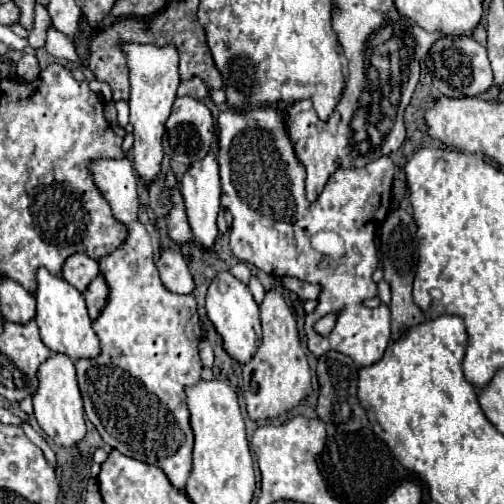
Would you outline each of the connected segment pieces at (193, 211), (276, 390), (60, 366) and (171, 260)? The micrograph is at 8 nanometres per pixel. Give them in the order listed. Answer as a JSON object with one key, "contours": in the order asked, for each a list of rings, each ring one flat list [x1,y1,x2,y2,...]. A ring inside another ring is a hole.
{"contours":[[[208,152,204,160,200,162,194,162,188,172,184,174,182,178,182,196,184,196,184,202,186,202,186,214,188,214,188,220,190,220,190,226,192,226,192,234,196,238,196,242,210,250,218,238,218,228,216,228,216,214,220,210,220,194,222,194,222,188,220,188,220,176,218,176,218,160,216,160,216,154,214,152]],[[266,290,266,296,260,304,262,320,262,344,258,352,244,364,244,398,246,410,252,420,266,420,288,412,298,402,302,402,312,390,310,384,310,366,306,352,302,348,298,326,292,308,286,304,284,296,278,290]],[[60,352,52,354,48,360,40,364,36,378,38,378,38,388,32,394,32,404,34,404,34,416,38,424,56,444,74,446,86,434,84,408,82,408,82,396,78,394,74,362,66,354,60,354]],[[164,250,162,258,158,260,158,270,164,286,174,294,192,294,196,284,188,270,186,260,176,250]]]}

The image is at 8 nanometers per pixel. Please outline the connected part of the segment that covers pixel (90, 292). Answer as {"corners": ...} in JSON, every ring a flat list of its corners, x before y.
{"corners":[[96,276,96,278,90,282,90,286,86,288,86,292,84,292,86,306,88,306,88,314,90,314,92,320,96,320,96,316,98,316,100,310,104,308,106,296,108,296,108,288,104,286,104,278]]}

